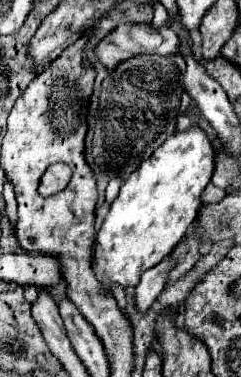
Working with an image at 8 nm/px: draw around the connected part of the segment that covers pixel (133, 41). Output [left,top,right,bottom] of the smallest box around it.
[95,24,181,68]

